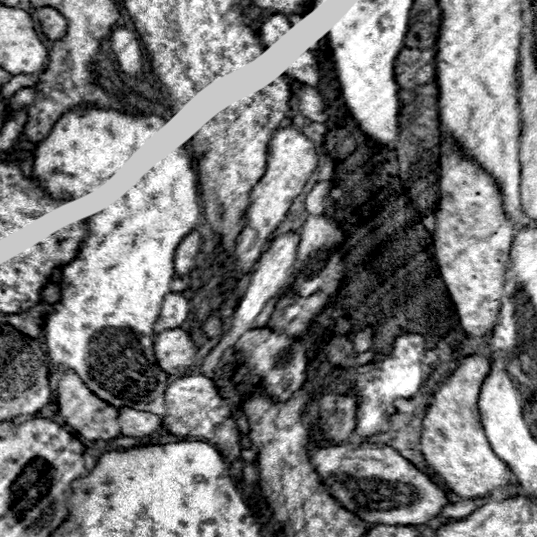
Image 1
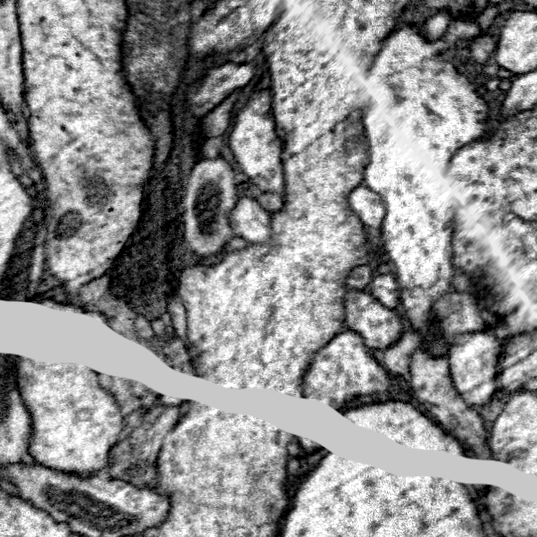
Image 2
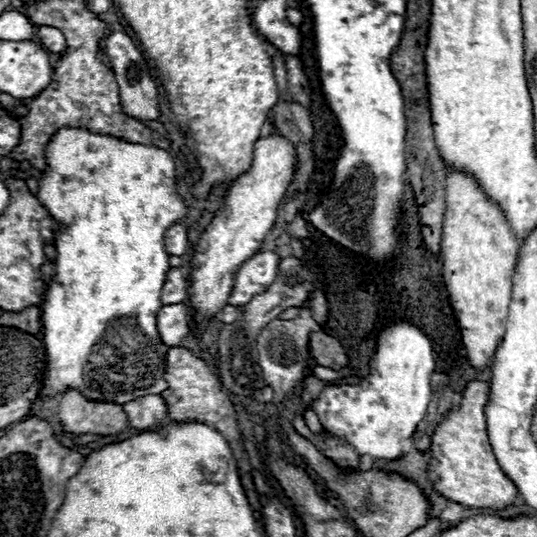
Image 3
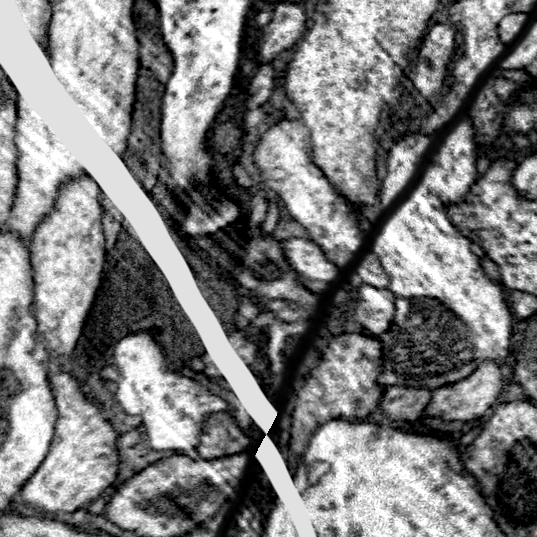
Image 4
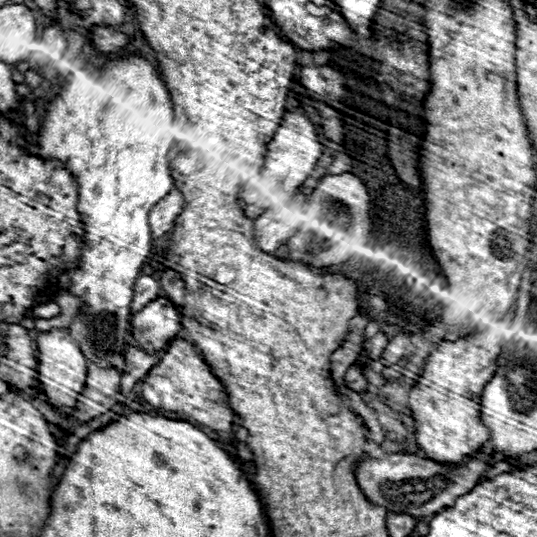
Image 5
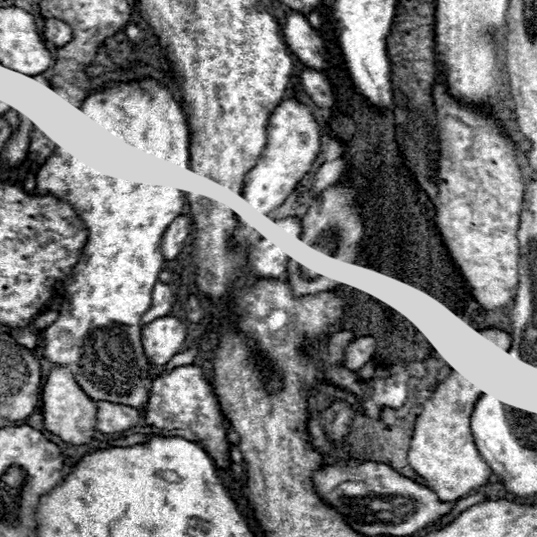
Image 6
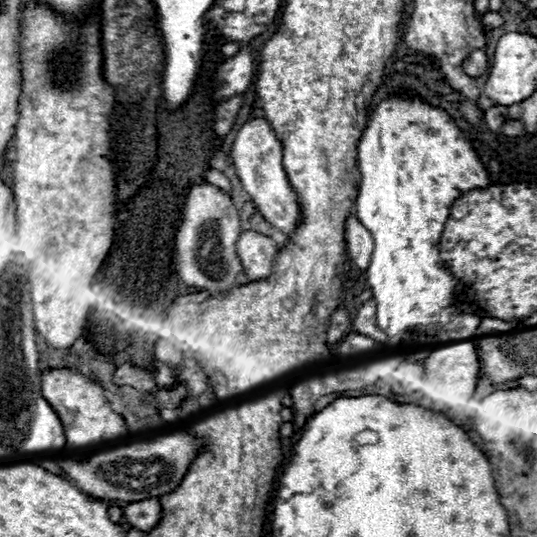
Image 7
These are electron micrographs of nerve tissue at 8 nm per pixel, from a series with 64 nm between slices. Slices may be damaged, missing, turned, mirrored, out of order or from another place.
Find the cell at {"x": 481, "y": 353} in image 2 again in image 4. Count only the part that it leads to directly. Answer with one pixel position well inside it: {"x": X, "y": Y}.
{"x": 465, "y": 401}

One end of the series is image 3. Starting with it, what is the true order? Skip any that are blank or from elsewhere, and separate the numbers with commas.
3, 4, 1, 6, 7, 5, 2

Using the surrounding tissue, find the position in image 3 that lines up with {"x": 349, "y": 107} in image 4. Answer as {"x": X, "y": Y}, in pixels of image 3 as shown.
{"x": 216, "y": 114}

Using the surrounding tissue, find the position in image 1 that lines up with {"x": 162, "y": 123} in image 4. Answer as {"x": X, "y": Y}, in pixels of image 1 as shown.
{"x": 403, "y": 131}

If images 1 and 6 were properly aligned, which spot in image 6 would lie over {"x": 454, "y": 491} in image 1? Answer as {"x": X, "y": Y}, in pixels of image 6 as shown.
{"x": 438, "y": 500}

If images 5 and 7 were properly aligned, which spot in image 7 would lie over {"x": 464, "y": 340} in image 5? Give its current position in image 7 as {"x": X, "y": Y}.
{"x": 70, "y": 366}

